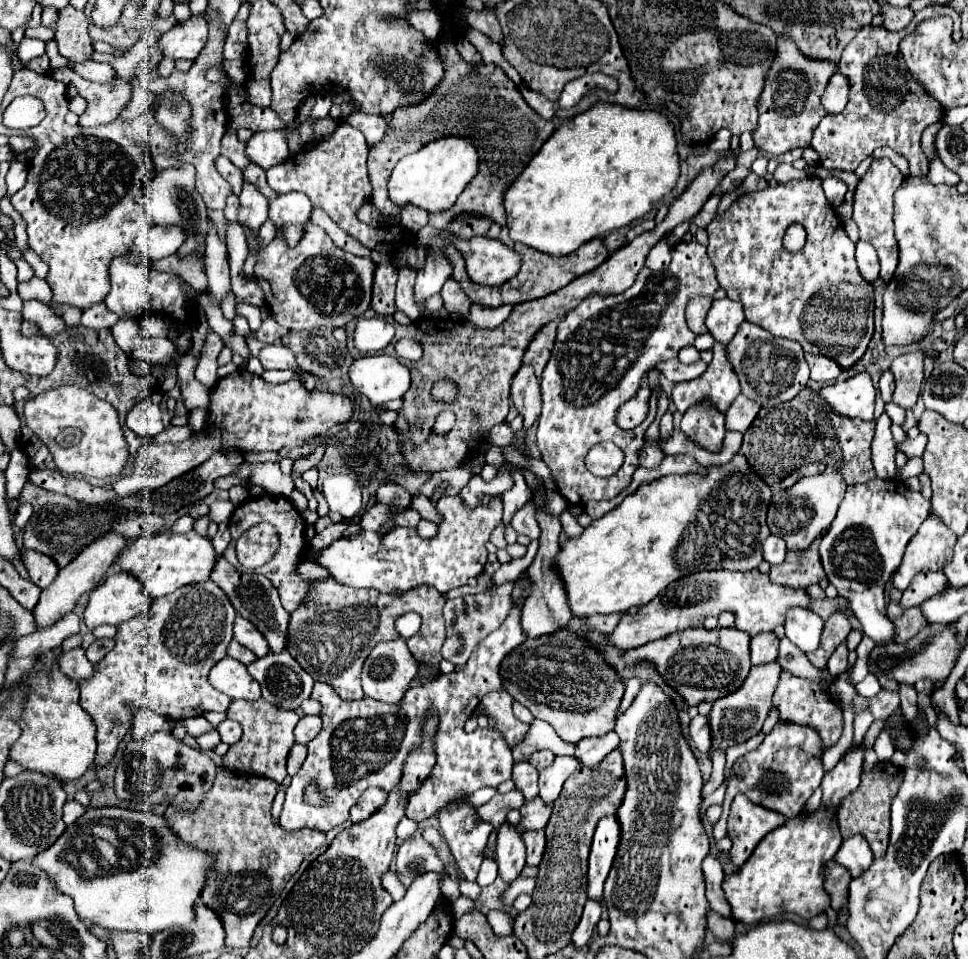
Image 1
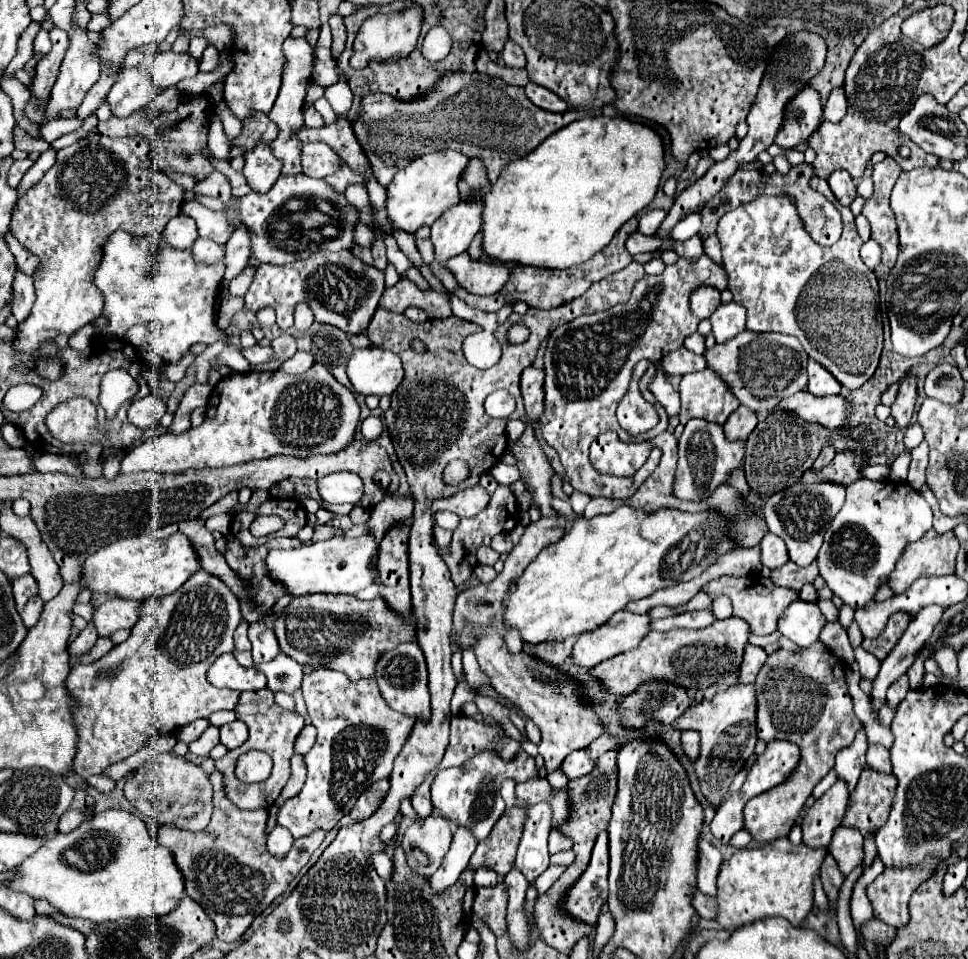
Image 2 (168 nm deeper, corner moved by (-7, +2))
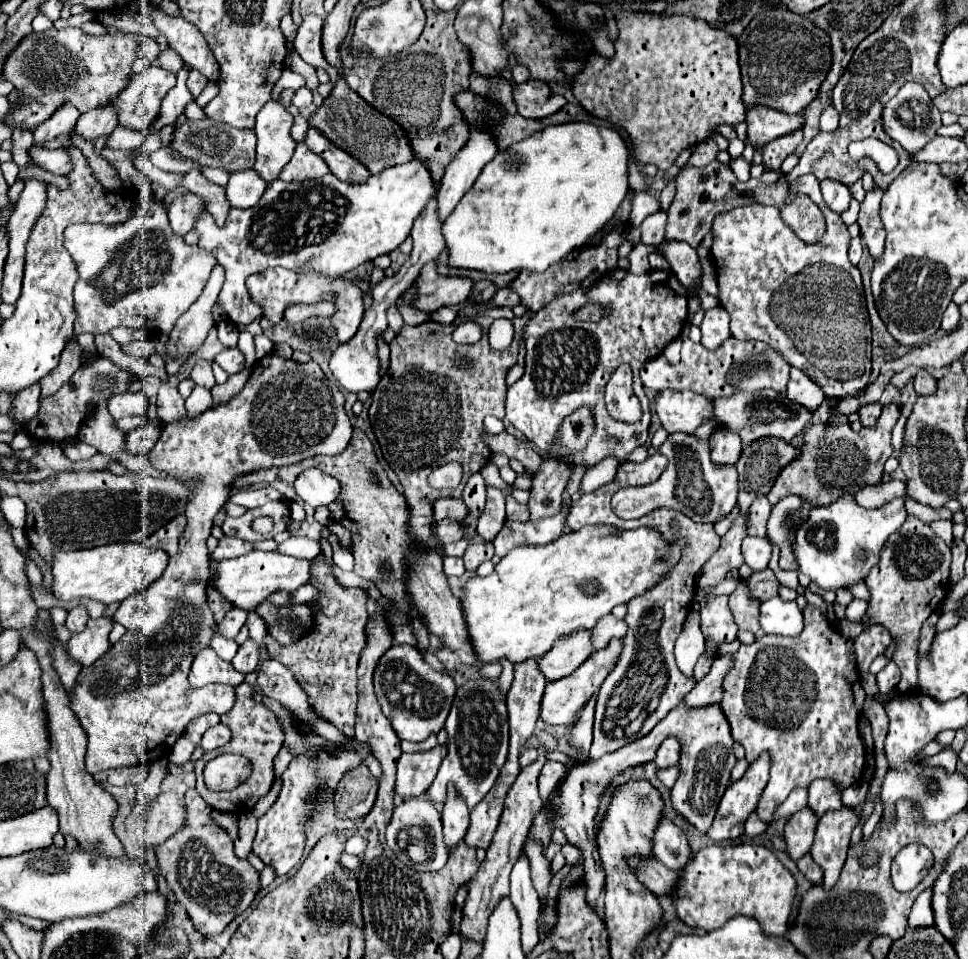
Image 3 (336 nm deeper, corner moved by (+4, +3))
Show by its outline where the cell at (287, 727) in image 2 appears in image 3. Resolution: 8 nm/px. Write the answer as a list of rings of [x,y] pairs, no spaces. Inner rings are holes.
[[[241,684],[235,688],[237,692],[237,700],[235,700],[235,706],[225,712],[221,716],[221,724],[225,724],[229,730],[231,730],[231,742],[225,744],[223,748],[219,750],[213,750],[213,752],[205,752],[201,760],[195,762],[195,774],[197,774],[197,792],[203,796],[203,800],[213,806],[215,810],[219,812],[227,812],[227,814],[243,814],[243,812],[251,812],[251,808],[257,804],[257,800],[261,796],[265,796],[273,784],[273,758],[277,756],[277,752],[281,750],[281,744],[283,744],[283,730],[279,728],[279,722],[277,718],[269,712],[269,708],[265,708],[263,704],[255,702],[253,700],[253,688],[249,684]],[[221,752],[233,752],[233,754],[239,754],[239,756],[245,756],[249,762],[251,762],[251,774],[249,778],[239,784],[237,788],[233,790],[227,790],[227,792],[213,792],[205,786],[203,782],[203,766],[215,758],[217,754]]]

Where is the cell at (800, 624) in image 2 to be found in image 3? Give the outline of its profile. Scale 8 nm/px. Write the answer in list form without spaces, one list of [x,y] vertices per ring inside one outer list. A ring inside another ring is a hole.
[[[773,596],[761,602],[759,624],[767,634],[797,636],[803,630],[803,614],[797,602],[785,602],[779,596]]]

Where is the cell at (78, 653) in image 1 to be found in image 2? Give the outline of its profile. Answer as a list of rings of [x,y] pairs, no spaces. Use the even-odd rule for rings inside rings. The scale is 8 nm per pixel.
[[[88,623],[88,627],[68,645],[68,653],[70,653],[70,659],[72,661],[76,661],[80,655],[84,655],[84,653],[88,653],[92,647],[94,647],[94,643],[96,643],[96,639],[98,639],[98,633],[96,633],[96,627],[92,625],[92,623]]]

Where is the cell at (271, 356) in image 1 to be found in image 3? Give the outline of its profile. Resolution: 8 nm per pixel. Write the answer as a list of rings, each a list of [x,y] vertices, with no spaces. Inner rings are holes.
[[[225,348],[221,354],[215,356],[215,362],[231,376],[243,370],[243,354],[239,348]]]

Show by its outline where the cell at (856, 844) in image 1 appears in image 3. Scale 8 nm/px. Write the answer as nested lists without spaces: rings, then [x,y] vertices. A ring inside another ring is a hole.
[[[847,806],[825,812],[825,816],[821,816],[821,820],[817,822],[815,840],[809,854],[825,872],[825,888],[833,888],[833,884],[839,878],[839,872],[847,858],[851,832],[857,822],[859,812]]]

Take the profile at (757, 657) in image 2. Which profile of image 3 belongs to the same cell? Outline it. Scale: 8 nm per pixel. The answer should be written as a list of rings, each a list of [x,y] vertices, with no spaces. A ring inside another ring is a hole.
[[[729,656],[715,658],[709,674],[695,684],[695,688],[683,696],[683,704],[687,708],[703,708],[709,704],[717,704],[721,700],[721,676],[729,670]]]

